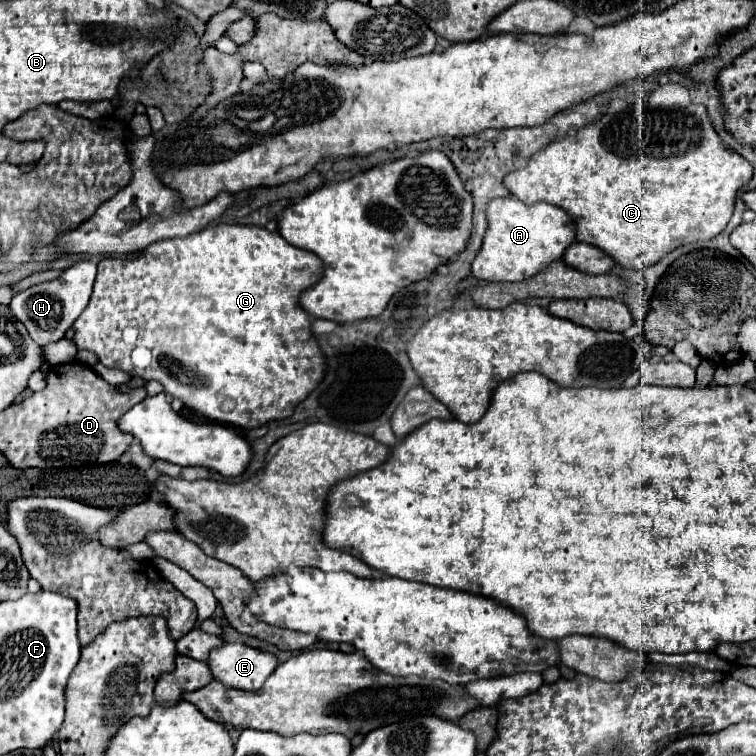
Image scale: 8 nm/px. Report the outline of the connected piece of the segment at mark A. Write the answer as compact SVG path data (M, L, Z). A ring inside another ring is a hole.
M508 195L492 199L486 207L486 233L482 247L474 257L470 271L482 281L522 281L536 275L548 263L558 261L564 249L574 241L574 223L566 211L550 203L526 205Z

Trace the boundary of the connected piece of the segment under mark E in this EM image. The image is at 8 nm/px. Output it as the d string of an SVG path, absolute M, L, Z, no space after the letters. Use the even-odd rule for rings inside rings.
M224 643L210 653L208 659L214 679L234 689L254 691L278 667L278 657L270 651L250 647L246 643Z

